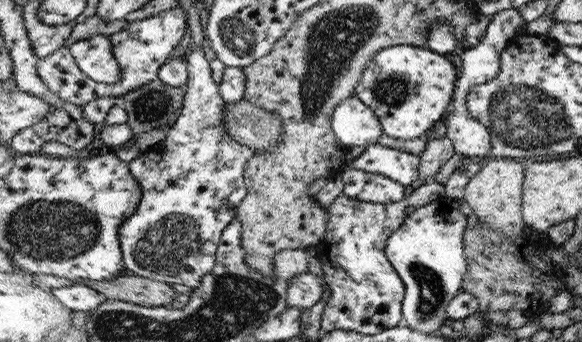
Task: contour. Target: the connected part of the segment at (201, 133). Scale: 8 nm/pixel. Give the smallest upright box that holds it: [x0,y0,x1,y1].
[121,45,254,290]

